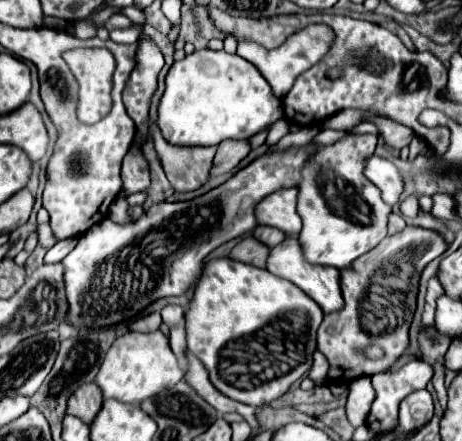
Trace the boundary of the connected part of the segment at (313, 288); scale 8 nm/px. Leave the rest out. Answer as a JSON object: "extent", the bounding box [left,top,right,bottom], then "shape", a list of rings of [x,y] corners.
{"extent":[267,236,343,314],"shape":[[[295,236],[285,238],[277,248],[271,250],[271,256],[267,260],[267,270],[279,278],[285,278],[289,282],[293,282],[295,286],[299,286],[311,300],[315,300],[323,314],[329,312],[339,312],[343,308],[343,296],[341,296],[341,272],[333,266],[315,266],[309,264],[303,256],[303,250],[299,246],[299,240]]]}

